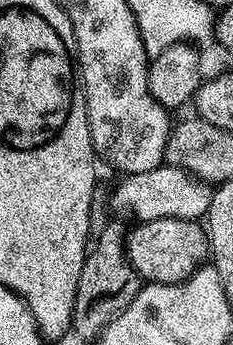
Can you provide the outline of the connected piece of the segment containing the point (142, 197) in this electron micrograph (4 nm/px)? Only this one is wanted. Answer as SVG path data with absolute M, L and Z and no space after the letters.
M160 166L145 174L124 175L111 196L111 204L123 216L136 216L139 222L159 218L181 218L198 221L206 217L213 191L210 183L198 180L182 168Z

